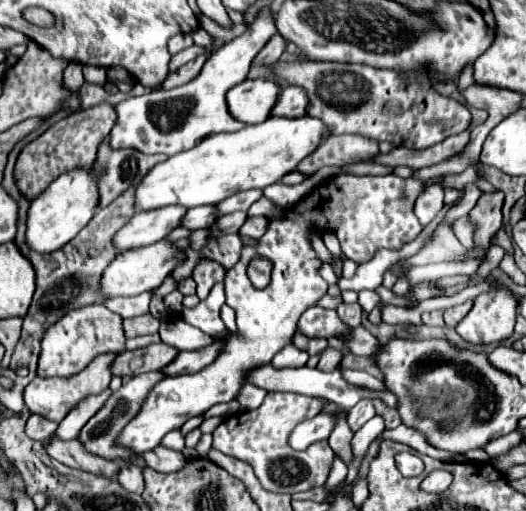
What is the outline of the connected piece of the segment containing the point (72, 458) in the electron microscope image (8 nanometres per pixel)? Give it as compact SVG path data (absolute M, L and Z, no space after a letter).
M58 435L50 437L50 441L46 443L46 451L52 459L56 459L56 461L68 465L68 467L90 471L90 473L96 473L96 475L106 475L106 477L108 475L114 477L120 471L120 467L126 465L126 463L120 463L120 461L108 461L108 459L102 459L102 457L96 457L96 455L88 453L78 439L64 441Z

